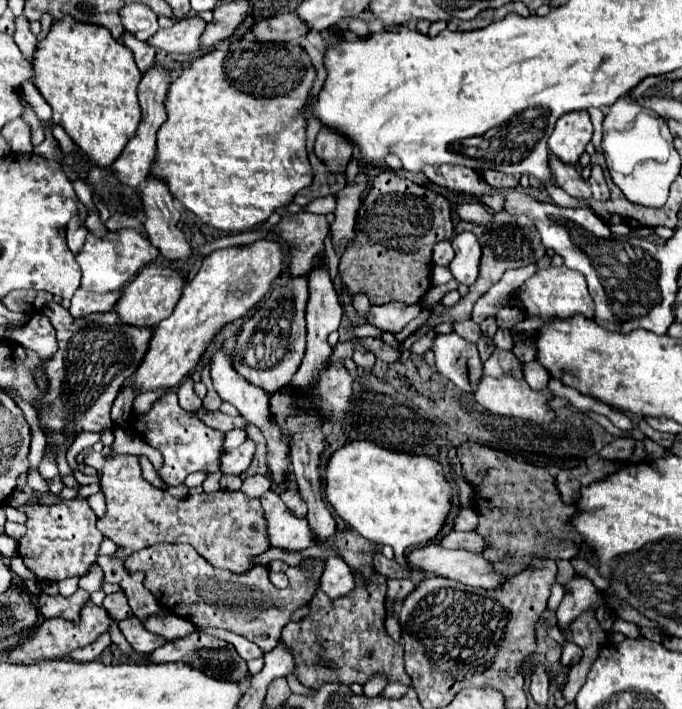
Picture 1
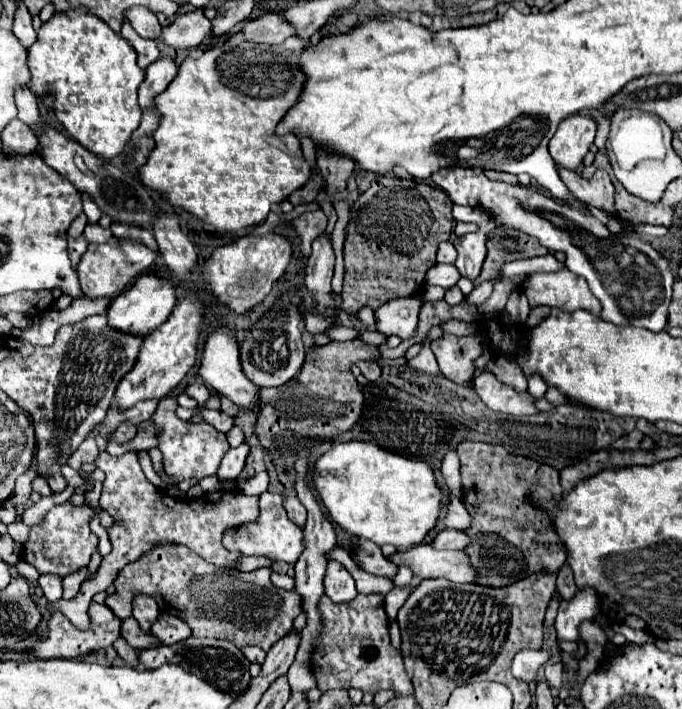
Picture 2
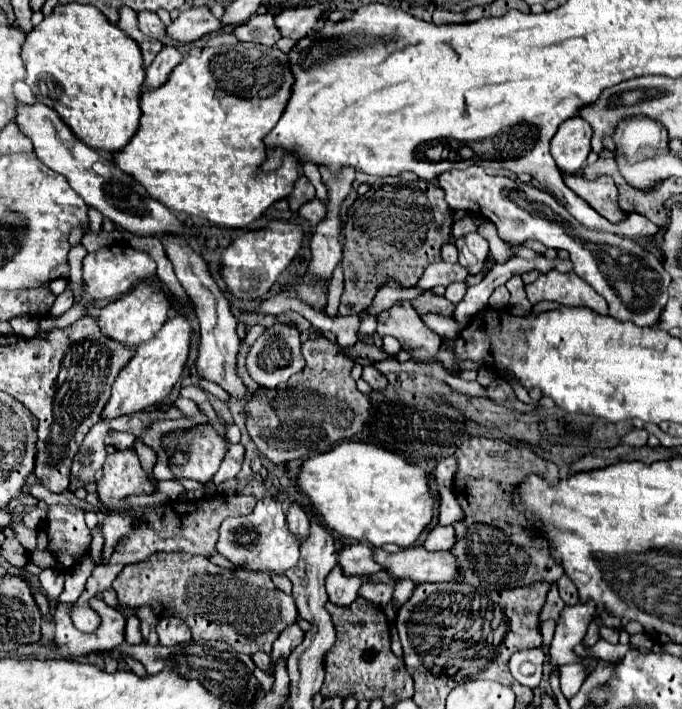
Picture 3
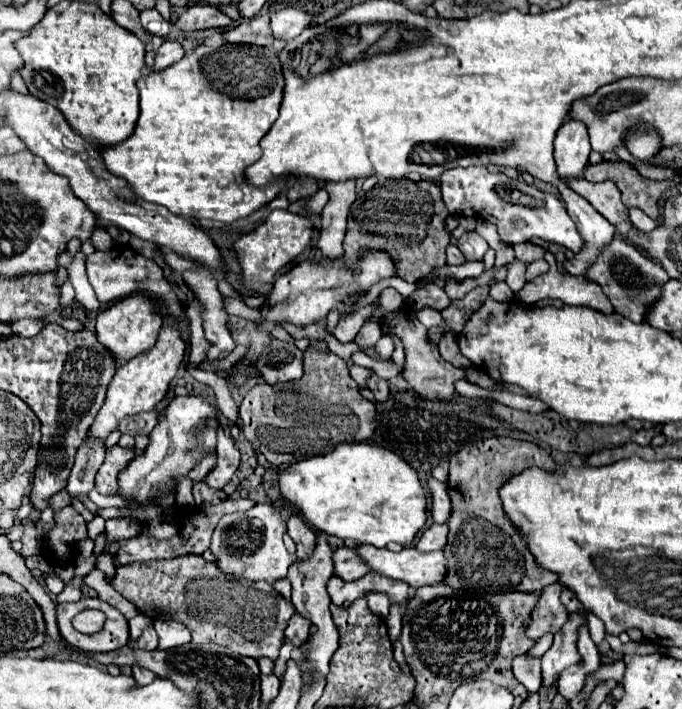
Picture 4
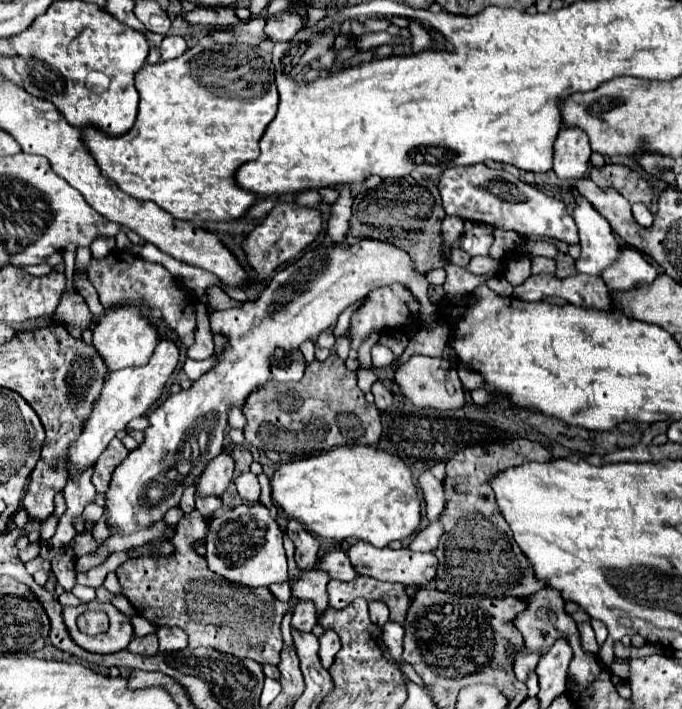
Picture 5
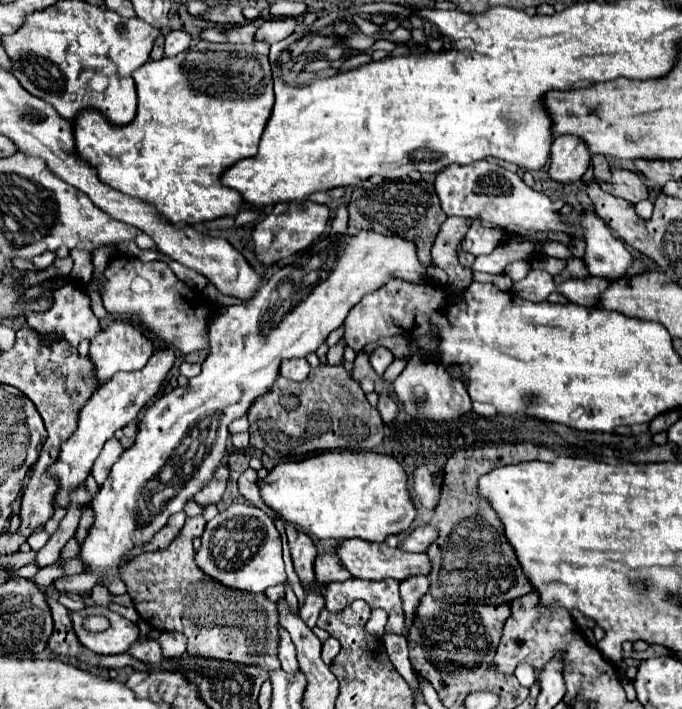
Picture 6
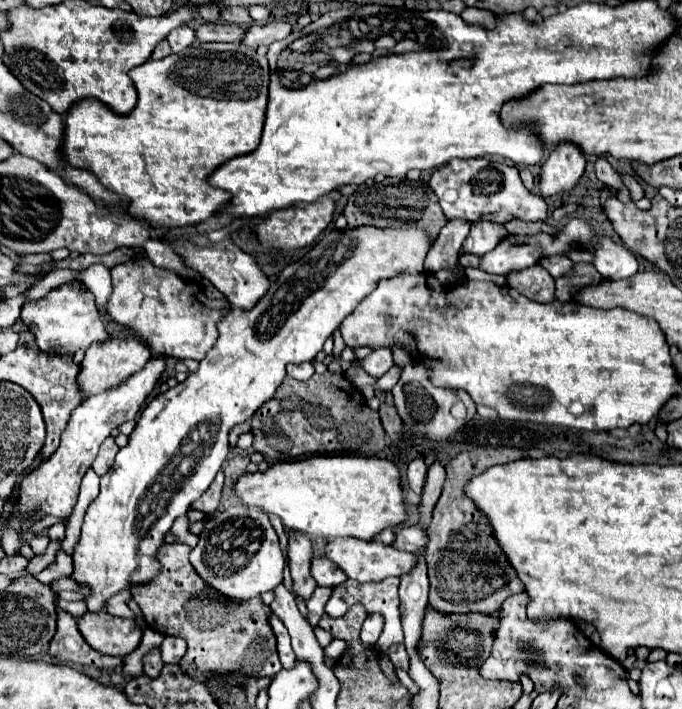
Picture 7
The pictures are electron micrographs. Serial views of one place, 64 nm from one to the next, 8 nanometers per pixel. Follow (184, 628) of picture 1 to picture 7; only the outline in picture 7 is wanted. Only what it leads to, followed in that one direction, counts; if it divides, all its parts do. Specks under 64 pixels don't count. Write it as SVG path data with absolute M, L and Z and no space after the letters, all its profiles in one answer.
M166 636L162 642L162 660L164 664L180 664L186 654L186 642L176 636Z

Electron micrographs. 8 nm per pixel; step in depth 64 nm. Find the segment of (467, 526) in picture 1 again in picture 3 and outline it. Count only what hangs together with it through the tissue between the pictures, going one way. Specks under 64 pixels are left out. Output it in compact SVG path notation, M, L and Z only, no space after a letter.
M438 486L438 496L440 496L440 506L438 506L438 522L442 526L448 526L456 520L460 520L462 512L460 506L456 504L456 496L452 490L448 490L446 486Z

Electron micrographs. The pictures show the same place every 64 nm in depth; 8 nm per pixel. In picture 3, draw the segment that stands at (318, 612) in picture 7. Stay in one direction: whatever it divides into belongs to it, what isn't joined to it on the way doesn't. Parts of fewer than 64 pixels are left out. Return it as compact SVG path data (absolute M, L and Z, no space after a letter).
M294 622L292 626L288 626L288 628L284 628L284 632L278 636L278 640L276 640L276 644L274 644L274 650L272 650L272 666L274 666L274 660L278 658L278 656L288 656L298 644L302 644L302 640L304 640L304 630L298 626L298 622Z

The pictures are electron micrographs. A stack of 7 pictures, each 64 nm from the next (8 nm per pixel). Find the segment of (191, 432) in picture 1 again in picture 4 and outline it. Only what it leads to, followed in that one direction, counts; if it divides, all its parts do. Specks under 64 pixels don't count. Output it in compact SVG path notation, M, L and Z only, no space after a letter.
M212 454L212 456L204 456L204 460L192 470L192 480L194 482L200 482L200 480L204 480L204 476L214 468L214 464L216 464L216 454Z

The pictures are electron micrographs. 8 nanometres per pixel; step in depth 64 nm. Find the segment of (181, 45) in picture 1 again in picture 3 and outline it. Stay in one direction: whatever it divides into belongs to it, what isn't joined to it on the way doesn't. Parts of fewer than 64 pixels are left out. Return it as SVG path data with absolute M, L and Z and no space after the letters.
M192 6L190 10L180 12L180 16L168 26L168 34L180 44L188 44L222 28L222 20L216 18L208 6Z

